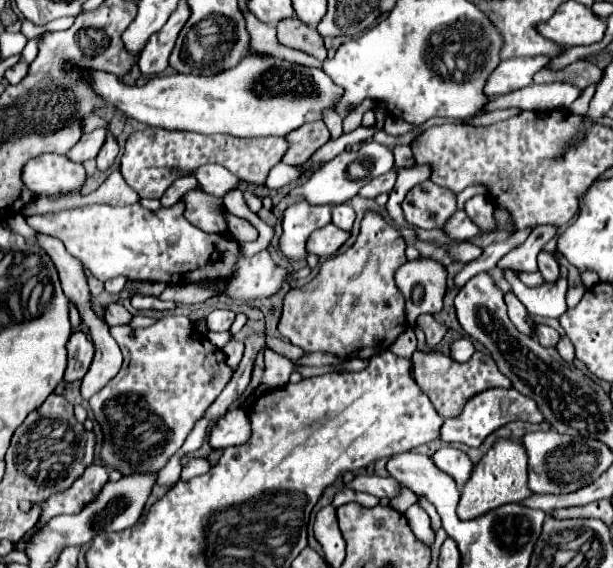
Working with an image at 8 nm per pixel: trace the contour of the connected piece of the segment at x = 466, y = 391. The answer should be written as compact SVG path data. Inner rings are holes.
M416 351L414 357L414 377L418 387L428 395L428 399L432 399L434 409L438 411L440 417L450 419L450 417L458 417L466 405L468 399L472 399L474 395L492 389L492 387L512 387L512 383L498 371L494 359L482 351L476 351L472 355L470 361L466 363L456 363L452 361L448 355L438 353L438 351L430 351L430 353L420 353Z

